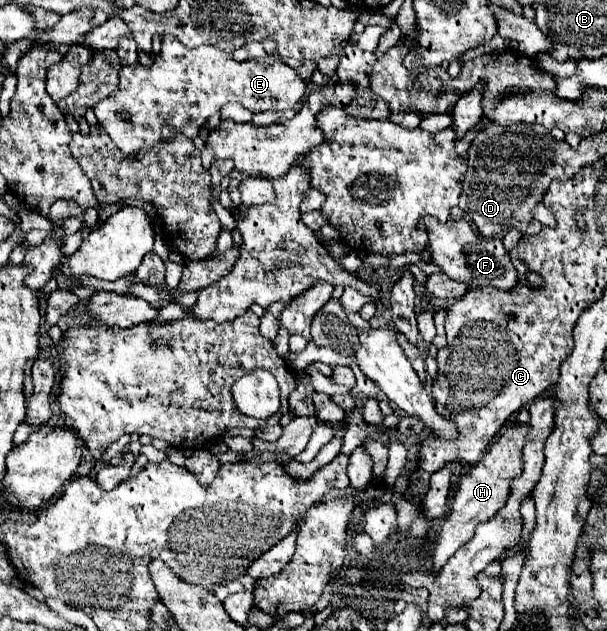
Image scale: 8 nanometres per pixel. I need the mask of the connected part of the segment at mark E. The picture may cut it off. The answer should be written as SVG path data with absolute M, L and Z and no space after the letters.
M164 36L162 50L154 56L154 62L150 66L142 66L140 62L136 62L134 66L122 66L116 92L112 92L108 98L98 102L94 106L94 114L98 118L98 124L114 140L114 144L124 154L134 156L140 148L146 148L150 144L160 144L162 140L170 138L174 132L192 134L192 138L196 138L204 122L212 114L220 112L220 108L228 102L238 102L254 114L266 112L266 110L296 108L304 96L304 88L306 84L302 82L296 70L292 70L290 66L270 56L262 60L252 60L252 62L236 62L232 54L226 54L214 46L200 46L196 50L188 50L176 38Z

